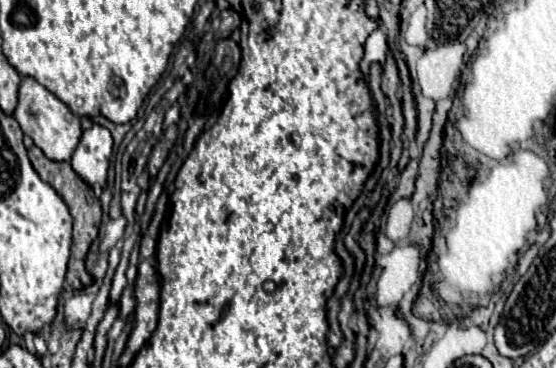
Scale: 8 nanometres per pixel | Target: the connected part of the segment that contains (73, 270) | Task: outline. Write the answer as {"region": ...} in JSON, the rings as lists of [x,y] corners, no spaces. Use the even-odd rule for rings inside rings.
{"region":[[[31,147],[29,149],[29,159],[31,159],[31,165],[37,171],[37,175],[45,183],[49,183],[63,197],[63,201],[67,203],[69,213],[73,217],[73,247],[71,247],[67,283],[75,291],[81,291],[81,289],[85,289],[85,287],[89,287],[93,283],[93,277],[89,275],[89,271],[85,267],[85,259],[87,259],[89,247],[97,239],[99,227],[101,227],[101,205],[99,205],[99,199],[93,195],[93,189],[89,185],[85,185],[85,181],[81,181],[81,177],[77,177],[77,173],[73,173],[73,169],[71,169],[69,163],[65,163],[65,161],[57,163],[57,161],[47,159],[39,147]]]}

